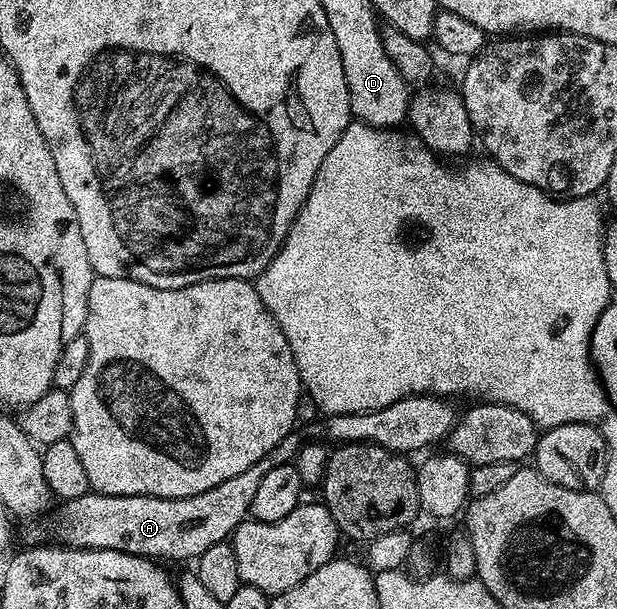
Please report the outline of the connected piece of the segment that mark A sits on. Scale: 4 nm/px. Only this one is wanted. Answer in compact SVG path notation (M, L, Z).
M297 436L285 437L280 444L272 447L248 471L240 471L228 483L220 483L220 487L212 487L212 491L204 491L191 497L149 497L148 495L104 495L93 491L80 495L76 499L65 502L61 506L58 518L54 521L54 529L58 532L57 540L71 549L107 549L120 551L133 557L148 557L166 561L186 561L197 559L208 547L227 540L234 528L250 517L252 499L256 495L256 487L260 487L260 479L272 471L272 467L288 465L297 457L300 441Z

